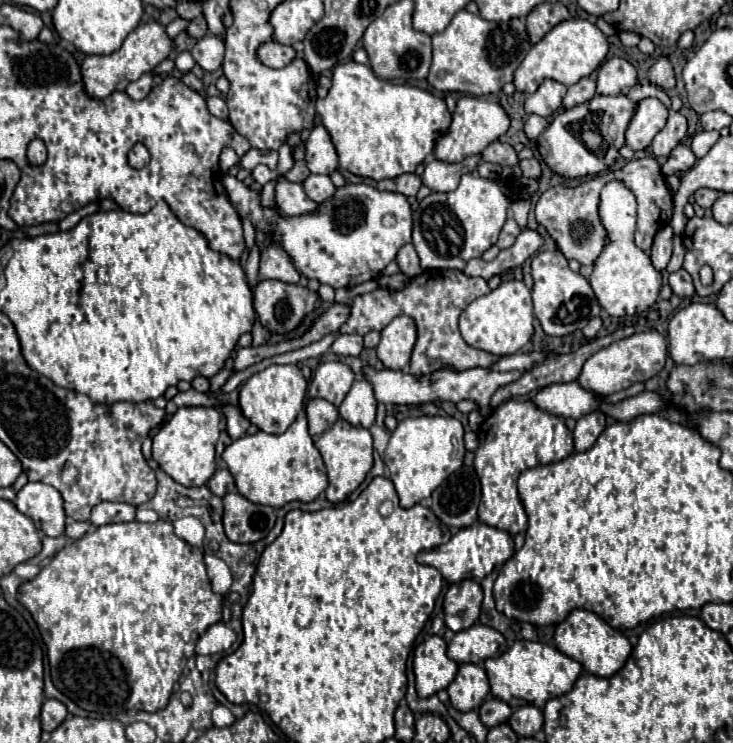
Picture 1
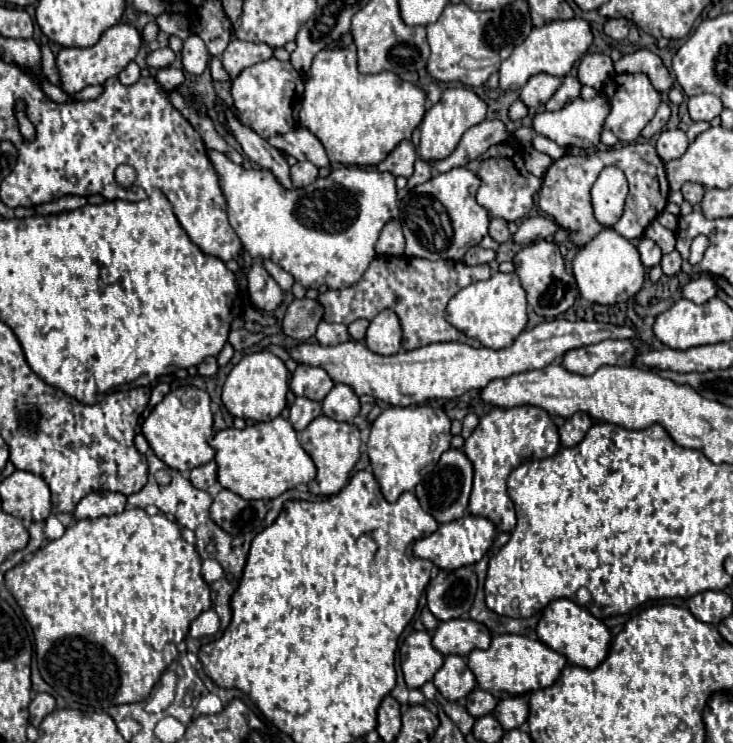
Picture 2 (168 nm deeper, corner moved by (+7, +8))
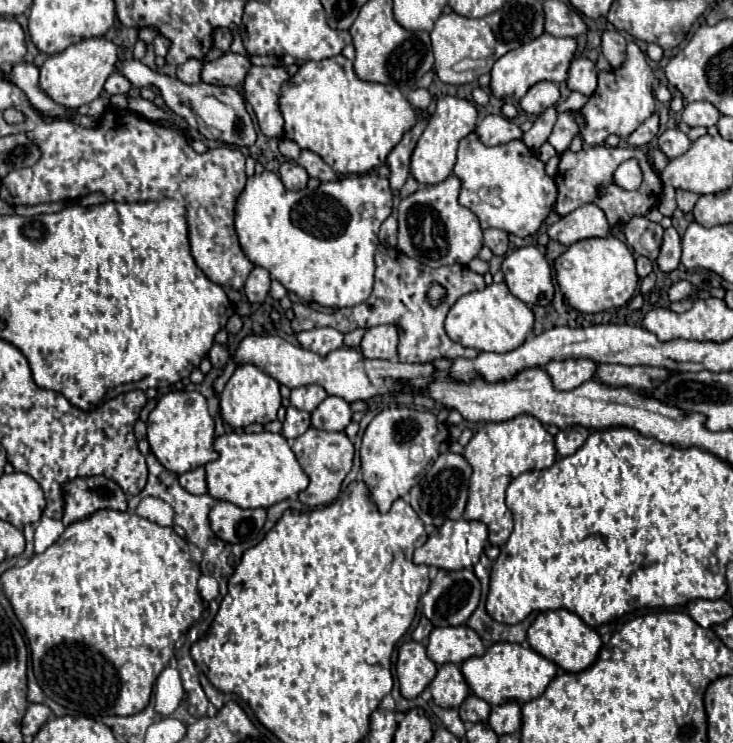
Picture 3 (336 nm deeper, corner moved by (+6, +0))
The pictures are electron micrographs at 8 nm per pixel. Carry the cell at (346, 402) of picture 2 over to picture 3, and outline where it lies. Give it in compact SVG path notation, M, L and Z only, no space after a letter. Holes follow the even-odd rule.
M326 397L312 411L312 427L324 431L344 431L344 427L352 421L350 405L342 397Z

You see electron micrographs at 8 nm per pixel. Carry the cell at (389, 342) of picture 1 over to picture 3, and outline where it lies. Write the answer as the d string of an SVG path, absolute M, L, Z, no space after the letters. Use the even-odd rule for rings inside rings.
M378 325L366 329L360 351L368 359L394 359L398 345L398 331L394 325Z

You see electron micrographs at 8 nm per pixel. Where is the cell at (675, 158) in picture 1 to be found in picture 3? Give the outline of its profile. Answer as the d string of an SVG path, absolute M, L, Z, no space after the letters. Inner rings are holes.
M674 127L674 129L666 129L666 131L658 137L658 147L660 147L670 159L674 159L674 157L678 157L678 155L682 155L682 153L688 151L690 139L686 137L686 133L682 133L678 127Z

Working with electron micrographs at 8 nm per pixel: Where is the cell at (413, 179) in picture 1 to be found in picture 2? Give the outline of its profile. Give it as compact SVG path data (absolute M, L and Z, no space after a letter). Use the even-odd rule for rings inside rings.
M403 141L395 147L389 157L377 165L379 171L389 171L393 177L411 177L413 175L413 163L417 159L417 151L413 149L411 141Z

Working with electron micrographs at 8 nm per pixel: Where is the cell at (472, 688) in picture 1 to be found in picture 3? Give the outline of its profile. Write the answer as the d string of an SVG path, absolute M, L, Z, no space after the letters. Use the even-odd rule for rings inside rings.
M444 663L430 683L430 693L440 707L460 707L470 691L460 667L454 663Z

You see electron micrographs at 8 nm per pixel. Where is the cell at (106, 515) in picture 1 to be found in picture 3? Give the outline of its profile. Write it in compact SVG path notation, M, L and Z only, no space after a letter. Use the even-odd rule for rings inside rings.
M78 477L62 485L64 515L62 523L70 525L74 521L90 517L98 509L116 509L126 511L126 493L118 483L98 477Z

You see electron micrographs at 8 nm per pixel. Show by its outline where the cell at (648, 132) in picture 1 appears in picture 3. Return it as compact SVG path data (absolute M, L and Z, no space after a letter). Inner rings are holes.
M630 41L624 63L620 67L600 71L596 91L588 97L586 105L574 113L582 115L584 119L584 125L580 127L582 139L588 145L602 145L604 139L612 133L626 139L654 113L654 107L656 107L654 73L646 61L646 55L640 51L640 47L634 41Z

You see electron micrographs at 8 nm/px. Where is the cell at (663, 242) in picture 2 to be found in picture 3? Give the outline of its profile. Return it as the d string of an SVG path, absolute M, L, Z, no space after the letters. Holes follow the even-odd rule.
M632 217L626 225L624 225L624 235L626 241L630 243L630 247L634 251L638 251L640 255L646 255L648 259L656 259L660 253L660 243L662 243L662 225L660 223L652 223L646 217Z

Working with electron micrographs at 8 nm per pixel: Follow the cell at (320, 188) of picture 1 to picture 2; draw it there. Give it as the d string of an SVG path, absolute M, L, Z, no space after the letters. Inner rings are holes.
M309 161L297 163L291 167L291 179L295 187L307 187L317 179L317 167L313 167L313 163Z

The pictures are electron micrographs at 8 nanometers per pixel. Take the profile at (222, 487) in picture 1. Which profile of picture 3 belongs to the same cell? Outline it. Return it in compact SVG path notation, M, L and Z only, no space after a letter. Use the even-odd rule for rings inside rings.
M198 467L198 469L192 469L192 471L186 471L178 477L180 485L192 493L192 495L204 495L206 493L206 475L204 475L204 467Z

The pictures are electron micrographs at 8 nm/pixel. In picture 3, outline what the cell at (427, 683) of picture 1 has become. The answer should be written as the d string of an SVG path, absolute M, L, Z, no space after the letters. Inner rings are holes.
M416 641L402 643L398 649L396 675L400 681L400 693L406 699L418 697L434 679L436 665L428 659L426 647Z

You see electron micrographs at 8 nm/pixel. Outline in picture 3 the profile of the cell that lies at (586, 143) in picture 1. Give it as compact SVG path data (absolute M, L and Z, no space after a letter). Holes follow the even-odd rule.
M572 113L558 115L558 121L552 129L552 135L548 137L548 143L556 149L558 155L562 155L570 147L570 141L574 135L578 135L580 125L582 125L582 119L572 115Z

